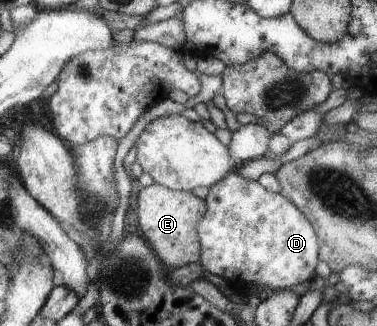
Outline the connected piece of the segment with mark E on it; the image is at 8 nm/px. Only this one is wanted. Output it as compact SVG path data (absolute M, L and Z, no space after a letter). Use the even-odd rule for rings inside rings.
M153 183L138 193L138 223L158 256L171 270L189 264L197 264L202 258L202 245L198 234L198 225L208 212L205 199L195 193L177 191Z

